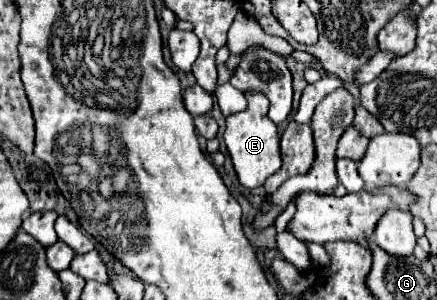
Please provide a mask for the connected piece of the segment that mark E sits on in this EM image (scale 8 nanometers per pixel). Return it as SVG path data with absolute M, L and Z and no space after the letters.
M250 91L246 93L246 99L248 107L244 111L226 117L224 141L240 183L248 189L256 189L262 187L264 181L280 169L280 135L276 125L268 119L268 99L262 93L250 93Z

